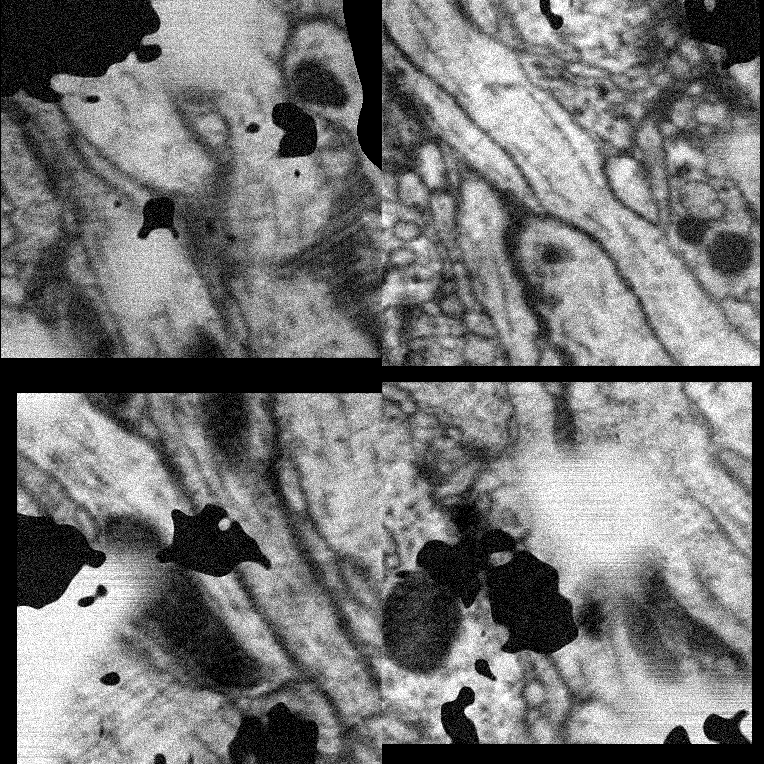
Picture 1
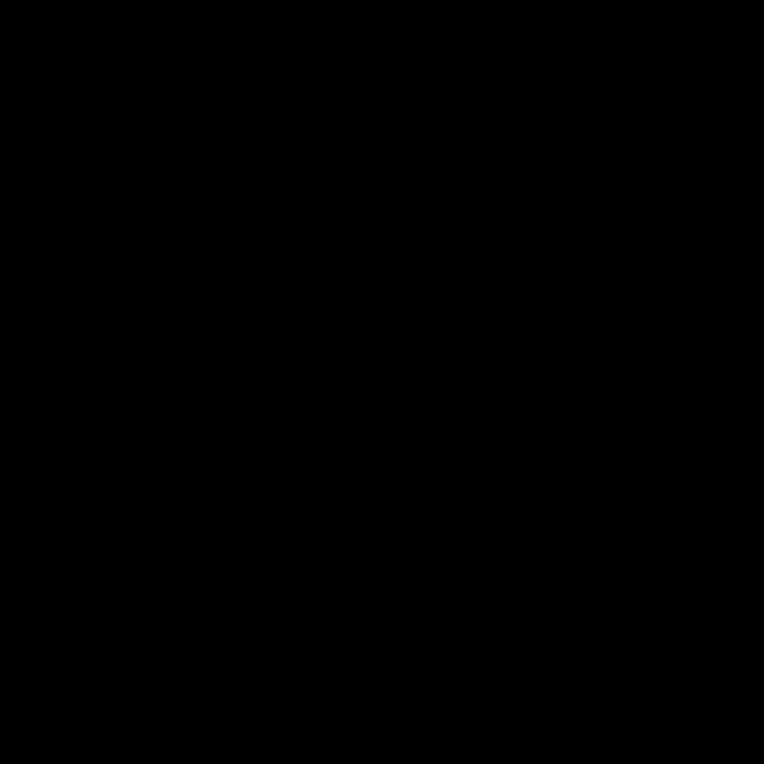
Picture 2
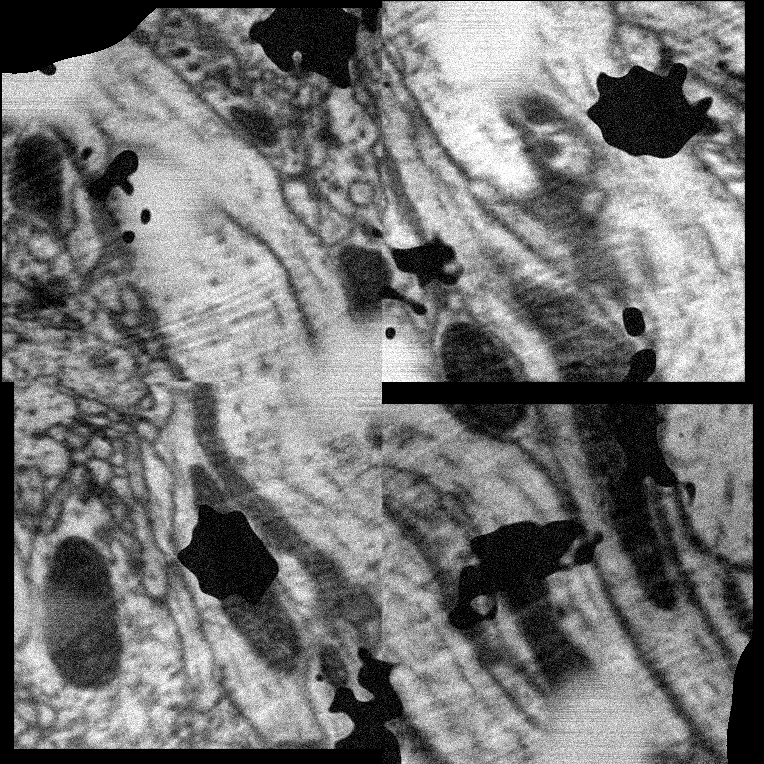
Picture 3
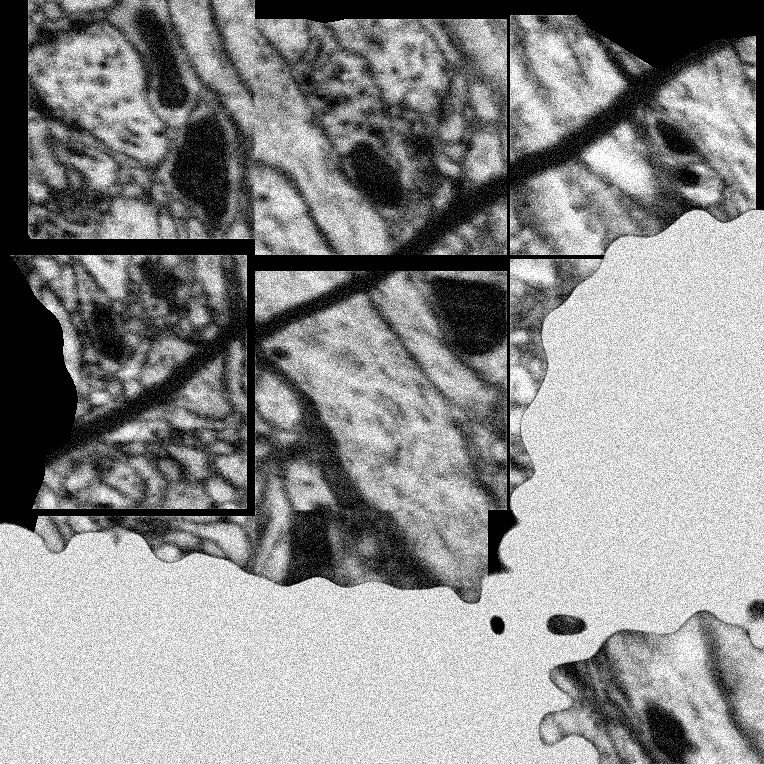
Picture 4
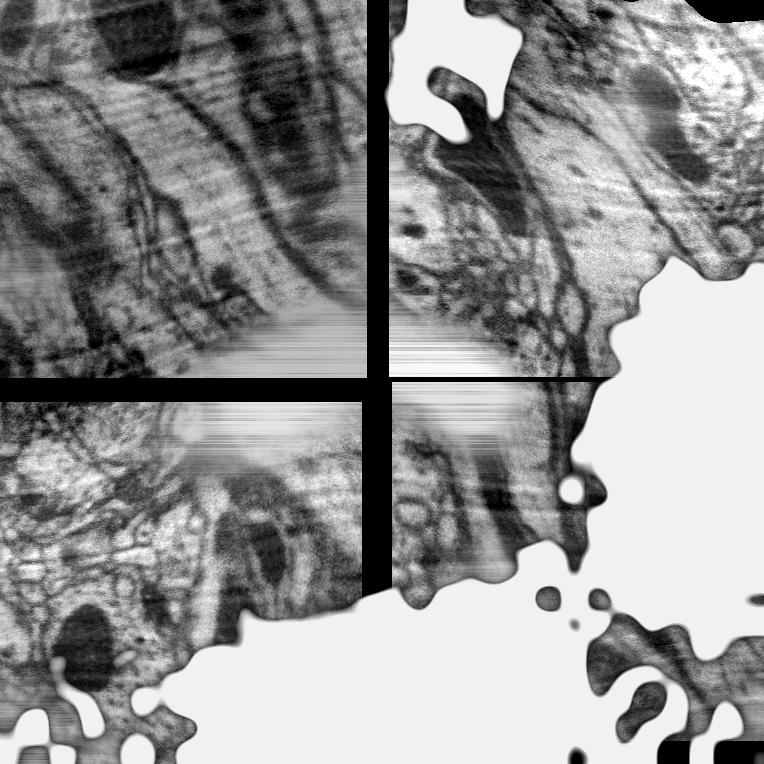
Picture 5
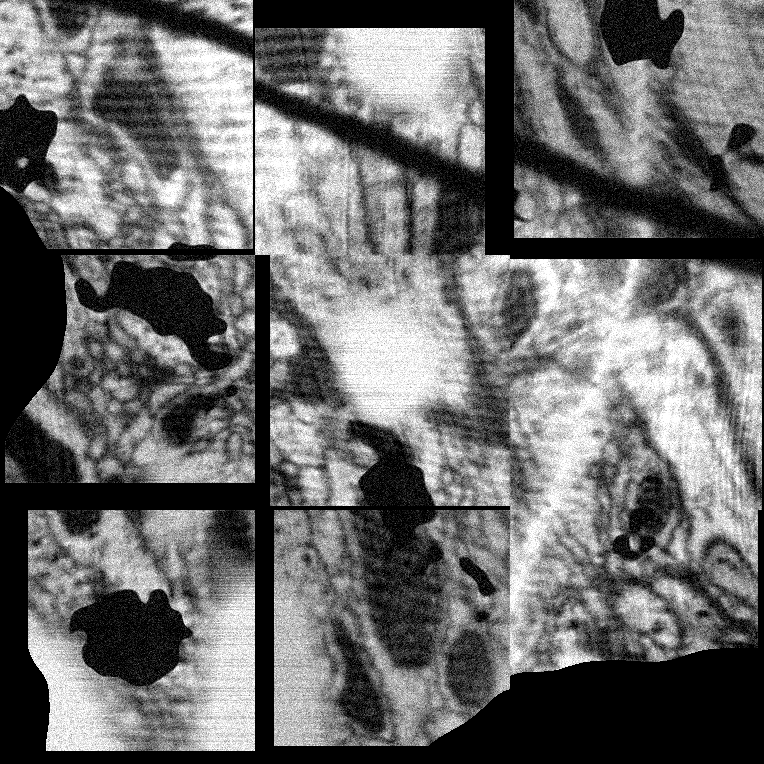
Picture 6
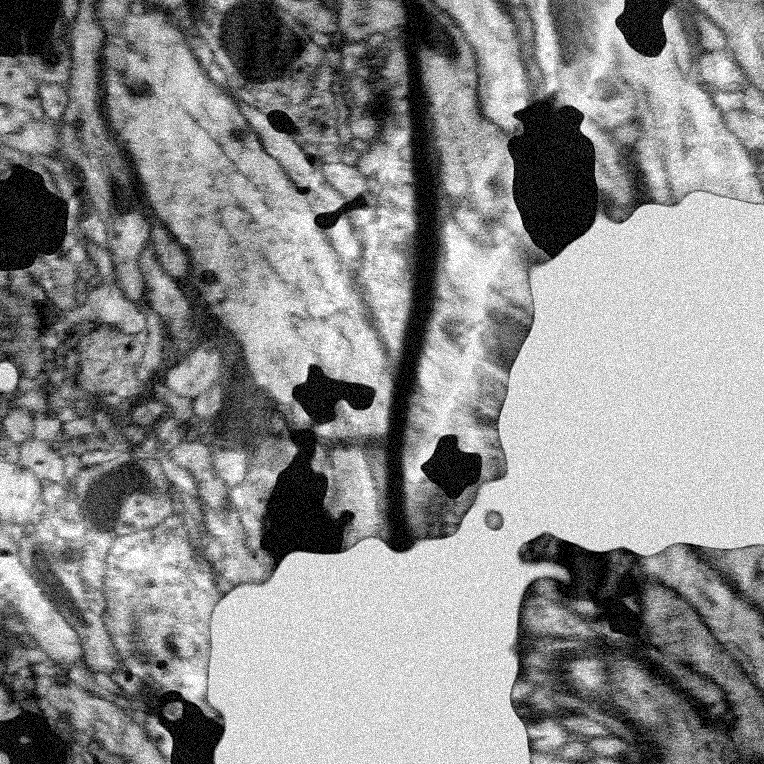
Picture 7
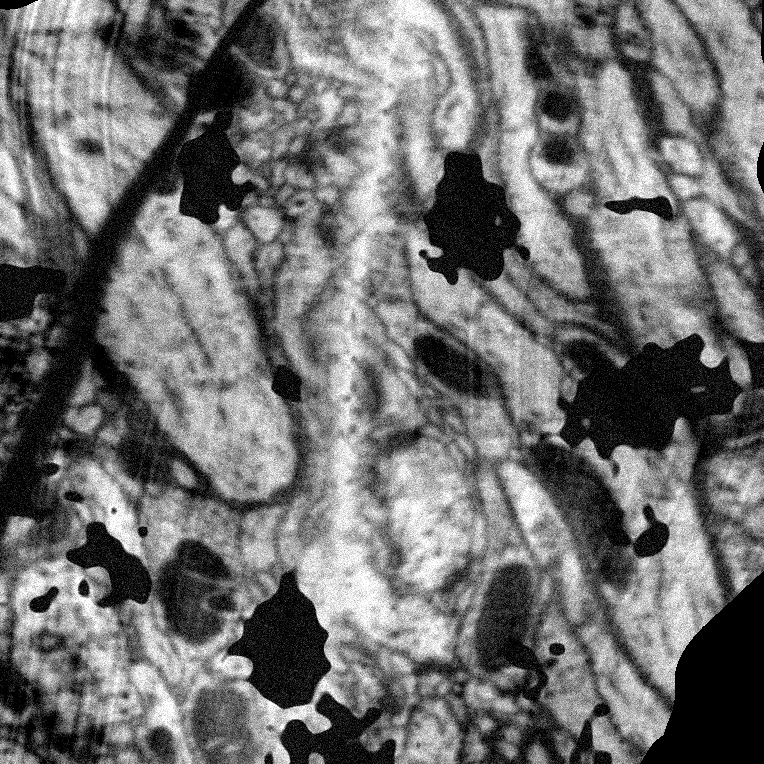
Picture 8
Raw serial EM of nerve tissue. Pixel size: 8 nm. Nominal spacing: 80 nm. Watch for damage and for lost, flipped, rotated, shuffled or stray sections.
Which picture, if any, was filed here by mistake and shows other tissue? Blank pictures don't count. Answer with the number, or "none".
none

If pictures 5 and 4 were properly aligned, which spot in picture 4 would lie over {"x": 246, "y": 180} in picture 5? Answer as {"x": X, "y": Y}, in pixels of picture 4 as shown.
{"x": 704, "y": 632}

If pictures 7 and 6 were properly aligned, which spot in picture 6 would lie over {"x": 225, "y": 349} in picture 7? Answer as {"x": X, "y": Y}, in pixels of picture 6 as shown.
{"x": 294, "y": 325}

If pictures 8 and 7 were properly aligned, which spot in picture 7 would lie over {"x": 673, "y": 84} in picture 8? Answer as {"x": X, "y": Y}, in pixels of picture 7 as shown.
{"x": 711, "y": 8}

